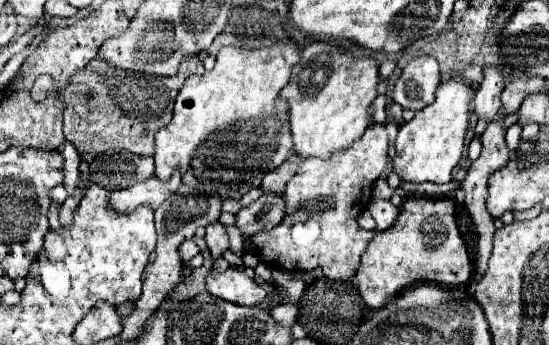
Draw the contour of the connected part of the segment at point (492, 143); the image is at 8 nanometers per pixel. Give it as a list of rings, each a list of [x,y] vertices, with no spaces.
[[[501,110],[499,122],[489,124],[489,126],[485,128],[485,132],[483,132],[483,136],[481,136],[481,156],[469,166],[467,176],[465,176],[465,180],[461,182],[461,188],[465,190],[465,206],[467,206],[467,210],[469,210],[471,218],[473,218],[473,222],[475,222],[477,236],[479,236],[479,238],[477,238],[477,260],[475,260],[475,276],[473,276],[473,280],[481,280],[483,274],[485,274],[485,270],[487,270],[487,260],[489,260],[491,246],[493,246],[491,238],[493,238],[493,234],[495,234],[493,218],[491,218],[491,214],[487,212],[487,206],[485,206],[485,202],[487,202],[487,178],[489,178],[493,172],[497,172],[497,170],[501,170],[503,166],[507,166],[507,162],[509,162],[509,150],[507,150],[507,146],[505,146],[503,118],[505,118],[505,114],[503,114],[503,110]]]

